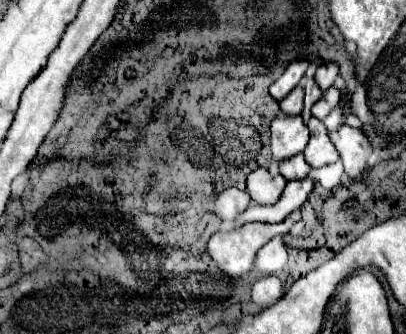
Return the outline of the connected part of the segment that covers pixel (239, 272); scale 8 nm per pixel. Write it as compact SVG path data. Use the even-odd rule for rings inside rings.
M300 211L288 215L286 221L282 223L276 223L276 225L270 225L270 223L250 223L250 225L244 225L240 229L234 229L234 231L226 231L226 233L214 233L208 241L208 247L206 247L206 253L210 255L210 259L230 277L242 277L246 275L250 269L252 269L252 261L254 261L254 255L256 251L268 243L272 237L276 235L286 235L292 225L300 221Z

